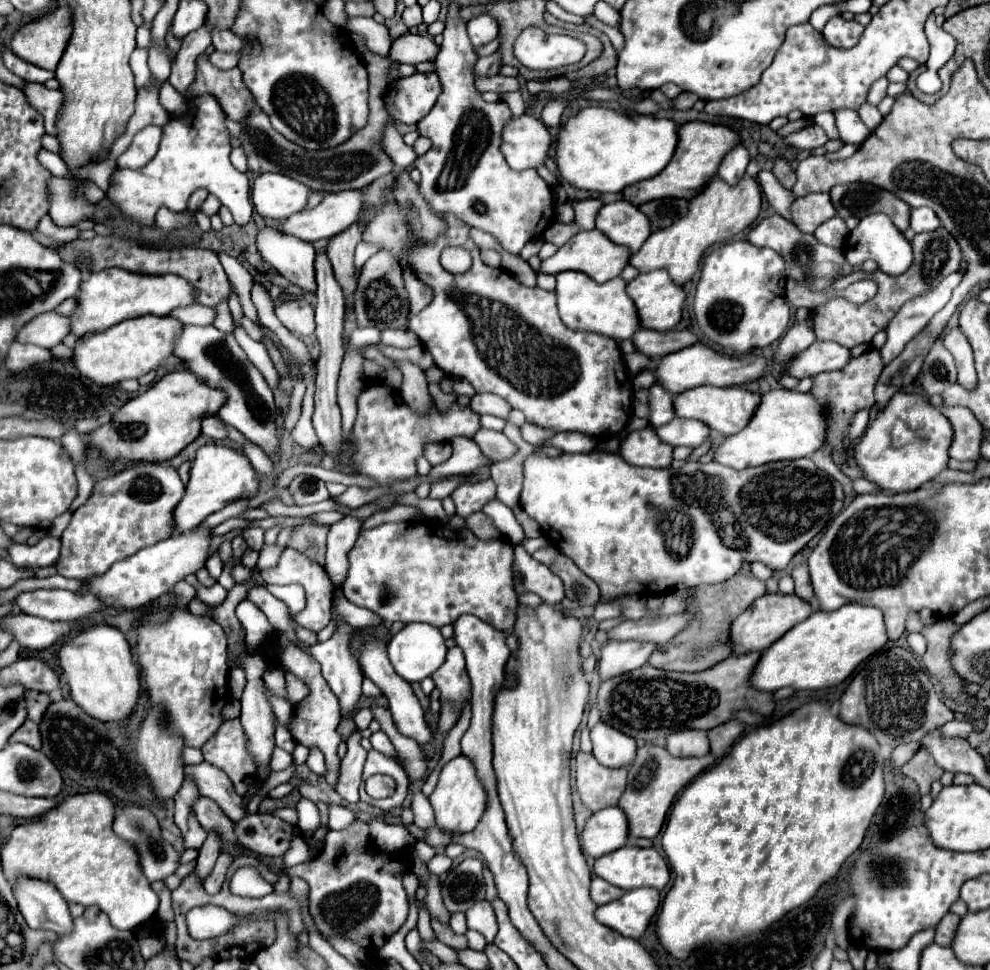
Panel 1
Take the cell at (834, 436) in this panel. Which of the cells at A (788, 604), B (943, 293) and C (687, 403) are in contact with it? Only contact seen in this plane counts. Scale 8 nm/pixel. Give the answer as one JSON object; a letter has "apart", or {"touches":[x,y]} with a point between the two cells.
{"A":"apart","B":{"touches":[881,358]},"C":"apart"}

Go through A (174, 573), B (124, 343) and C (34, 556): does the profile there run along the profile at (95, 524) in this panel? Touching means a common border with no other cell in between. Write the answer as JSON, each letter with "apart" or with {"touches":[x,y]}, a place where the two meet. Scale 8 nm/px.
{"A":{"touches":[129,556]},"B":"apart","C":{"touches":[59,550]}}

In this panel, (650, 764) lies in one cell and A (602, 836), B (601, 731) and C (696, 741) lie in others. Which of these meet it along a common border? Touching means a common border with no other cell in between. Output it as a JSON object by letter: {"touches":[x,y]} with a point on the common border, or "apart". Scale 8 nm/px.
{"A":{"touches":[626,821]},"B":{"touches":[635,757]},"C":{"touches":[682,757]}}

